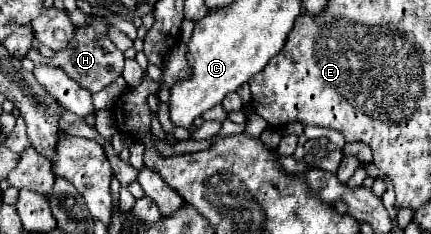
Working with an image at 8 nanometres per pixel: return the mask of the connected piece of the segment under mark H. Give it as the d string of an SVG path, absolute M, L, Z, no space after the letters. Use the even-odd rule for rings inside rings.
M96 19L88 27L78 27L74 41L70 41L66 49L58 51L56 57L50 61L90 93L98 93L102 87L106 87L118 75L122 75L122 69L124 69L124 53L106 37L106 29L108 27L102 19Z

